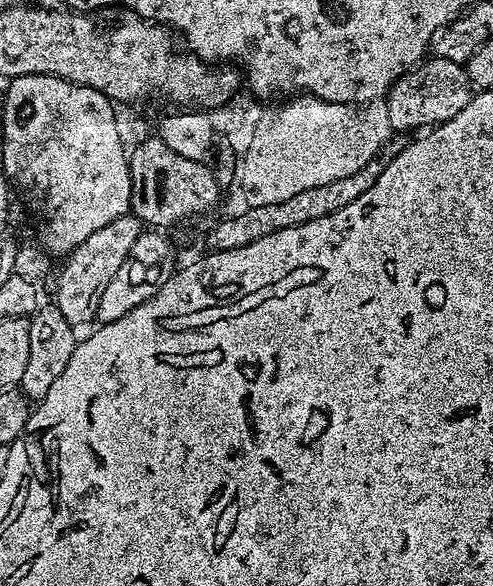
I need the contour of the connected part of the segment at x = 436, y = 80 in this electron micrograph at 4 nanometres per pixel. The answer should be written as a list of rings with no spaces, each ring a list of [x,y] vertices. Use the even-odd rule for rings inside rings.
[[[429,55],[420,61],[415,68],[403,72],[388,88],[386,107],[388,121],[393,133],[428,130],[437,124],[445,124],[474,94],[468,81],[468,69],[464,64],[454,62],[450,58]],[[415,128],[420,128],[416,129]]]

